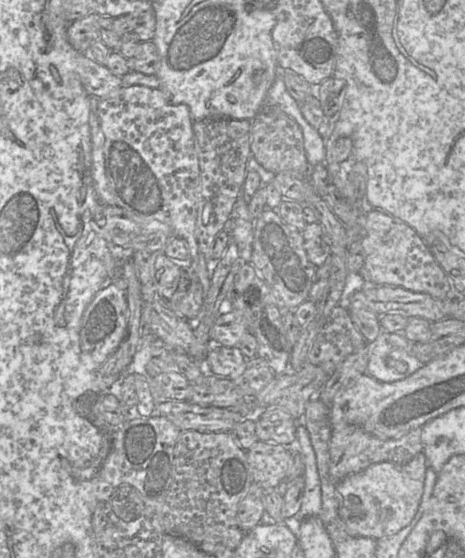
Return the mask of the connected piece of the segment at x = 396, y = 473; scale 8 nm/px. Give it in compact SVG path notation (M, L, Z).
M423 451L406 464L380 462L348 475L336 484L339 515L347 533L354 537L380 539L398 533L415 517L425 484L427 459Z

